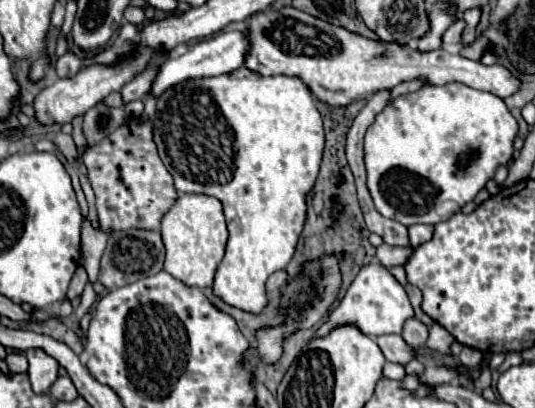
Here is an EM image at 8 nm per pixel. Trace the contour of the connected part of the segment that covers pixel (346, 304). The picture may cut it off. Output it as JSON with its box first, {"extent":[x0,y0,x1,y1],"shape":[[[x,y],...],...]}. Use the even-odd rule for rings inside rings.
{"extent":[312,263,414,337],"shape":[[[370,263],[360,269],[352,285],[348,287],[346,295],[342,297],[340,305],[328,315],[328,319],[316,329],[312,337],[326,337],[332,329],[340,325],[352,325],[360,329],[368,337],[380,337],[380,335],[400,335],[402,327],[408,319],[414,317],[414,309],[408,301],[408,295],[404,287],[388,273],[388,269],[380,263]]]}

